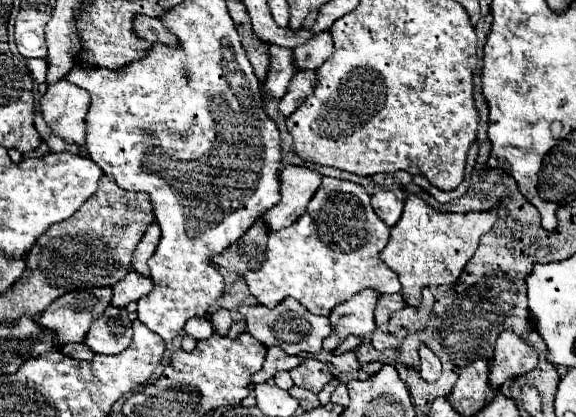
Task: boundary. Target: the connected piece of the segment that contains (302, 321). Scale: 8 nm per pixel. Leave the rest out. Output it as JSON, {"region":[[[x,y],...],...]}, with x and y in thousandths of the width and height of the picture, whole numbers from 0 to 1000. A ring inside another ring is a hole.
{"region":[[[497,715],[479,739],[462,739],[462,734],[413,734],[410,743],[424,758],[424,767],[431,777],[431,796],[448,820],[455,820],[465,835],[469,830],[483,830],[483,835],[490,835],[503,854],[517,854],[524,844],[535,844],[535,849],[556,844],[559,839],[559,815],[566,806],[573,806],[573,796],[576,796],[573,767],[566,758],[538,753],[510,715]]]}

